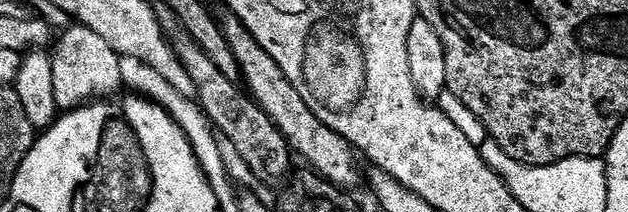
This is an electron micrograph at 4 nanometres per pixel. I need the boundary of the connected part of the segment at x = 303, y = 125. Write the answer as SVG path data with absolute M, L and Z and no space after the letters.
M233 16L223 17L220 22L224 36L232 48L232 56L236 56L236 64L242 70L241 81L251 98L257 102L259 108L274 121L275 128L282 133L290 149L295 155L307 158L311 162L313 169L321 174L326 181L331 182L339 188L351 188L358 182L358 170L354 167L354 157L356 151L349 142L343 140L339 134L332 132L324 123L314 115L314 111L309 102L305 102L292 88L292 84L280 72L276 60L260 48L260 44L248 32L248 28L239 18Z

